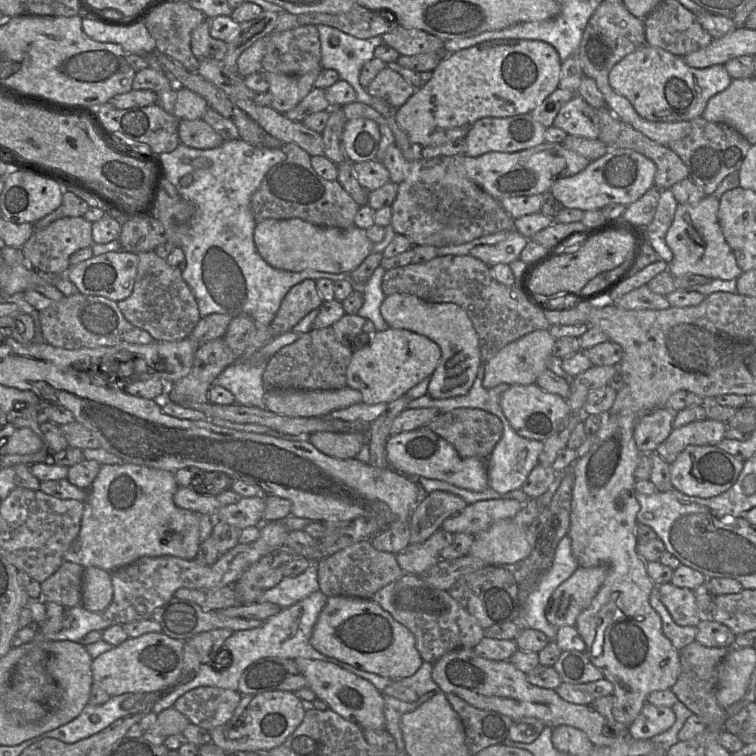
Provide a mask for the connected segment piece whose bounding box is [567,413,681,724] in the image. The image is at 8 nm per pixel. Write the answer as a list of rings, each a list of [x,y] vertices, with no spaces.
[[[640,414],[603,416],[603,424],[596,433],[596,441],[589,452],[577,459],[571,467],[574,475],[572,506],[568,536],[579,567],[589,568],[601,564],[609,566],[609,573],[590,606],[577,618],[576,628],[585,641],[586,653],[599,668],[604,678],[613,683],[615,703],[614,718],[624,724],[641,712],[650,693],[671,689],[681,672],[679,651],[663,634],[660,615],[650,604],[650,595],[655,584],[647,573],[647,562],[637,553],[638,540],[635,534],[640,504],[635,496],[634,476],[641,453],[633,433]]]

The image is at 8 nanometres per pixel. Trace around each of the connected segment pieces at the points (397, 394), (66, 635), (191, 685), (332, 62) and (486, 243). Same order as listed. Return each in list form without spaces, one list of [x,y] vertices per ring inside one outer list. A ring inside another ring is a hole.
[[[389,327],[355,347],[346,370],[346,386],[360,391],[362,403],[369,405],[397,400],[425,378],[431,377],[441,359],[438,344],[405,329]]]
[[[83,606],[77,607],[64,607],[68,608],[74,616],[74,622],[70,628],[63,628],[61,631],[55,633],[52,636],[52,640],[69,640],[74,642],[80,642],[81,639],[89,632],[93,630],[104,631],[106,628],[111,626],[113,623],[106,618],[102,613],[89,611]]]
[[[318,590],[296,604],[289,606],[288,608],[283,608],[278,614],[265,620],[263,625],[258,628],[234,631],[234,633],[226,639],[222,647],[230,652],[230,658],[227,657],[227,662],[225,661],[220,665],[201,664],[199,671],[193,680],[176,687],[166,696],[161,698],[154,705],[153,711],[158,715],[165,709],[174,707],[178,698],[188,691],[198,687],[209,686],[237,691],[239,680],[243,672],[250,665],[263,658],[288,658],[292,660],[296,658],[308,658],[330,662],[366,679],[381,692],[383,692],[383,690],[392,682],[399,682],[401,685],[411,688],[418,694],[418,696],[430,691],[436,691],[436,693],[441,691],[439,686],[432,679],[433,664],[426,661],[423,661],[420,668],[413,675],[399,680],[392,680],[375,673],[360,670],[350,664],[339,661],[336,658],[325,656],[317,651],[311,645],[310,639],[319,614],[325,606],[326,600],[327,598],[325,598],[325,594]]]
[[[317,25],[317,30],[322,68],[336,70],[355,89],[357,101],[370,105],[373,96],[360,84],[359,75],[363,65],[374,58],[376,47],[383,44],[382,37],[359,39],[327,25]]]
[[[516,230],[501,231],[461,245],[448,245],[437,249],[437,256],[470,255],[488,266],[510,264],[520,259],[528,239]]]

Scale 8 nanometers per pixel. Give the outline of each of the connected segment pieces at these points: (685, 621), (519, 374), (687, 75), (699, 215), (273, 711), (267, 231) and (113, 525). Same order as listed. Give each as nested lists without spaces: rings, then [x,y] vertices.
[[[671,582],[657,586],[662,603],[679,626],[694,626],[703,620],[704,614],[697,605],[693,590],[677,587]]]
[[[536,330],[507,344],[485,363],[483,387],[490,389],[500,384],[512,386],[535,383],[539,375],[547,369],[547,361],[552,356],[555,341],[548,330]]]
[[[649,45],[626,55],[608,75],[610,87],[625,97],[641,117],[659,122],[691,121],[700,117],[708,100],[726,89],[731,80],[724,65],[693,68],[681,56]]]
[[[706,195],[695,204],[678,203],[665,237],[666,244],[673,253],[673,259],[668,265],[668,271],[673,277],[697,274],[709,279],[732,280],[742,274],[718,222],[718,207],[719,199],[713,195]]]
[[[268,691],[242,695],[232,718],[210,731],[212,743],[226,750],[246,753],[272,750],[282,745],[302,723],[306,711],[301,701],[291,691]]]
[[[266,219],[256,223],[254,242],[260,256],[272,267],[292,272],[306,269],[350,274],[373,252],[374,243],[357,226],[342,229],[322,227],[302,219]]]
[[[130,463],[101,465],[95,480],[85,489],[81,529],[66,551],[65,561],[80,564],[84,568],[94,566],[113,572],[145,556],[196,559],[201,544],[199,516],[202,514],[180,508],[174,503],[173,497],[179,487],[174,473],[170,471]]]

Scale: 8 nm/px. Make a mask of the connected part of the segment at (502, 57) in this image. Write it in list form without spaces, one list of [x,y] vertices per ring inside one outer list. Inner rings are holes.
[[[491,40],[448,54],[432,71],[431,79],[393,115],[409,139],[421,145],[438,146],[465,137],[473,124],[484,117],[504,118],[531,113],[559,86],[561,60],[556,49],[539,40]]]

